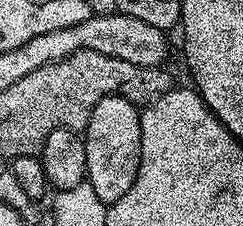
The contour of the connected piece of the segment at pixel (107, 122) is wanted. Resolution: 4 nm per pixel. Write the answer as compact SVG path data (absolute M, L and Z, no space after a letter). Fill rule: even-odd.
M122 95L104 97L92 109L92 117L84 132L86 141L86 177L96 189L96 197L104 204L115 203L132 189L140 169L142 142L140 141L140 111Z

